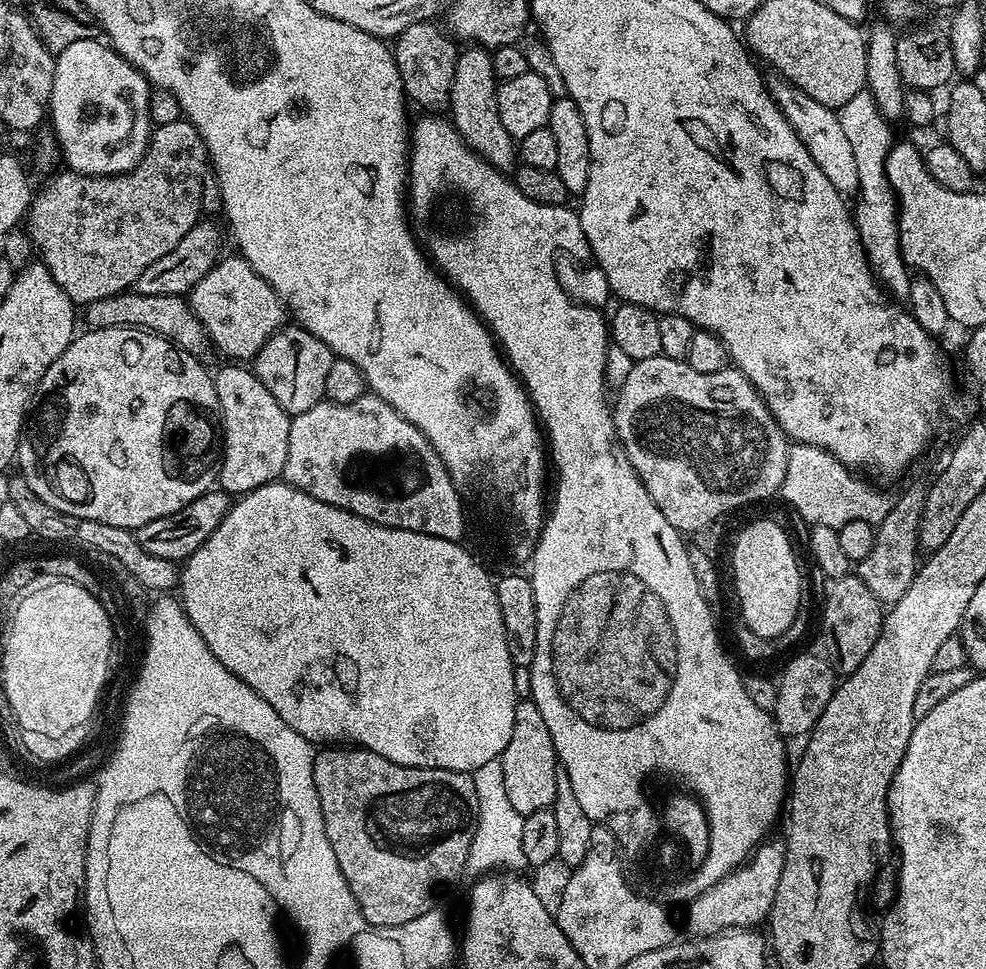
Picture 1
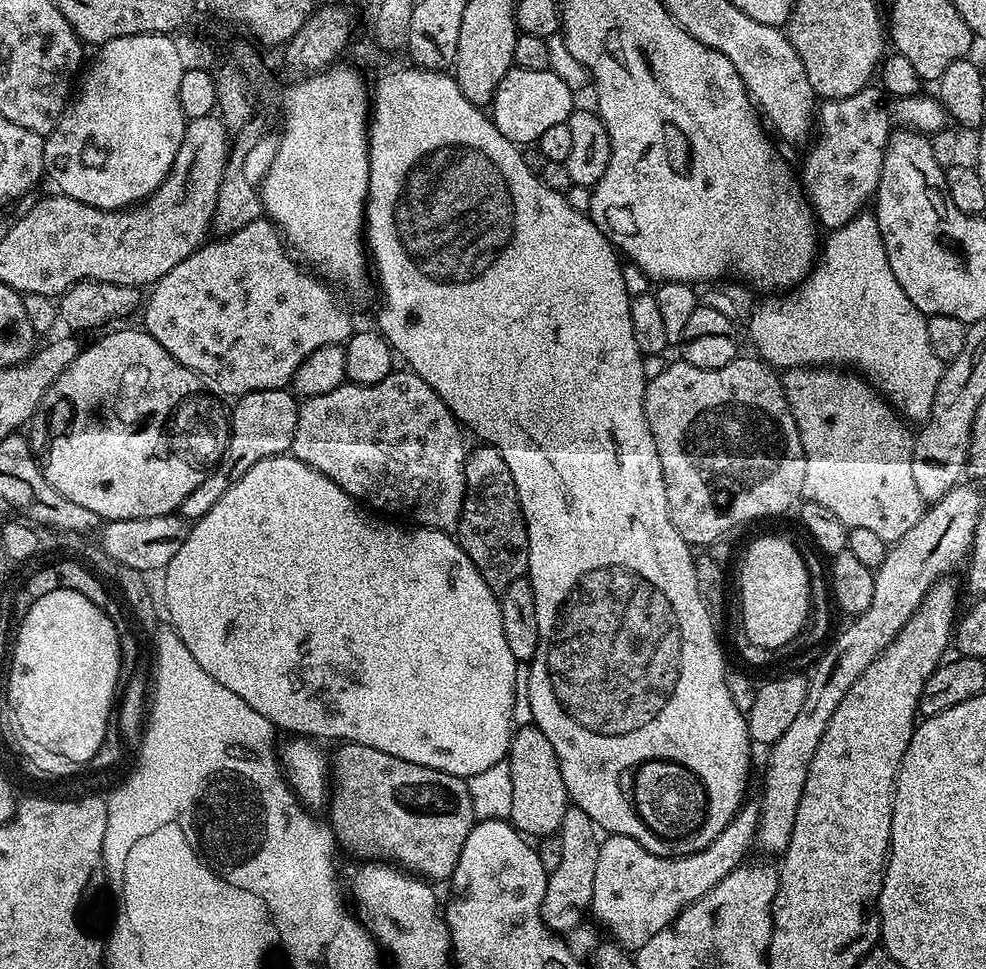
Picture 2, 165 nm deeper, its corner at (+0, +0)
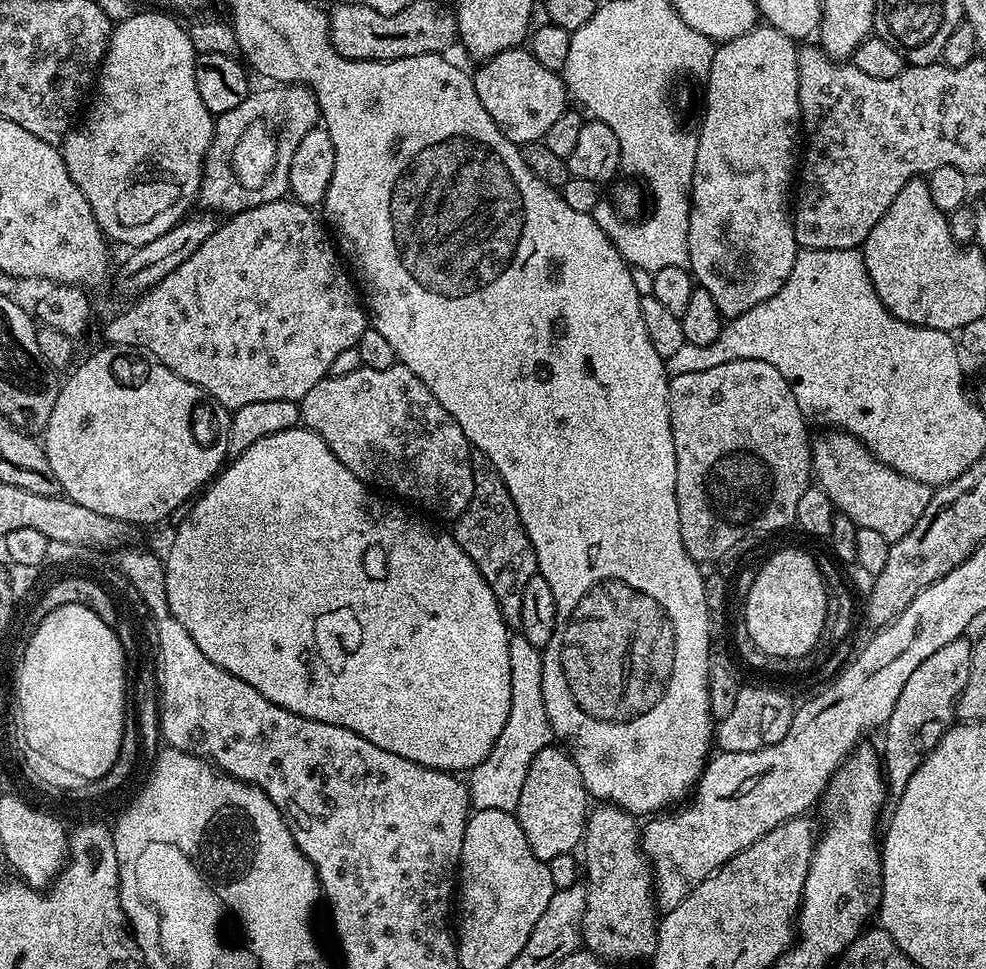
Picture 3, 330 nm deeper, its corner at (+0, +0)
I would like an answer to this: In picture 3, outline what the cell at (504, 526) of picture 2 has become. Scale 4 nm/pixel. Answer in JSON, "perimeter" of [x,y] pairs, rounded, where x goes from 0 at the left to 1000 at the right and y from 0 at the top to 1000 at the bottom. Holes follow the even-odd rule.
{"perimeter":[[[480,465],[479,492],[479,513],[471,529],[460,538],[460,552],[465,563],[485,584],[489,596],[493,596],[493,605],[497,605],[512,644],[523,646],[529,638],[529,609],[533,609],[538,596],[546,593],[542,563],[529,543],[529,535],[525,535],[517,506],[493,469]]]}

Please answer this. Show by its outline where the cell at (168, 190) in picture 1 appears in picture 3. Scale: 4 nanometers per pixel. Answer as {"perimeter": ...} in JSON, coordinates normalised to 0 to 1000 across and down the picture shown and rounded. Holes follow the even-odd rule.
{"perimeter":[[[309,88],[275,90],[265,95],[253,94],[252,100],[241,105],[237,114],[229,114],[218,121],[202,201],[212,216],[222,216],[222,211],[235,211],[236,220],[248,219],[293,201],[298,155],[302,155],[312,135],[326,127],[325,110],[319,97]]]}

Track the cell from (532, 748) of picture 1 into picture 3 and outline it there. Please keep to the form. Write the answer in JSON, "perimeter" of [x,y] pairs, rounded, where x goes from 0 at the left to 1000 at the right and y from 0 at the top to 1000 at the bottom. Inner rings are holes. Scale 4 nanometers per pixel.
{"perimeter":[[[568,770],[546,774],[546,778],[542,778],[542,786],[538,786],[538,795],[533,795],[533,807],[529,810],[529,819],[525,822],[525,832],[521,839],[538,869],[538,877],[542,877],[547,888],[553,890],[558,885],[566,885],[566,881],[583,880],[592,866],[597,837],[598,822],[590,807],[590,799],[586,799],[586,791],[575,775]]]}

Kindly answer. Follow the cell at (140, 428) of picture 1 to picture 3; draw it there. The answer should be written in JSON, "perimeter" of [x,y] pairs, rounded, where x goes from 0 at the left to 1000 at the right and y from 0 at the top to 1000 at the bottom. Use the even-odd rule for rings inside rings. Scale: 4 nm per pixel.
{"perimeter":[[[114,357],[104,358],[99,360],[94,367],[87,368],[85,373],[82,370],[72,381],[73,389],[69,393],[66,391],[61,397],[61,406],[55,415],[55,423],[51,423],[51,436],[43,447],[45,467],[51,477],[51,485],[55,485],[55,489],[59,493],[62,509],[79,522],[87,522],[87,526],[95,526],[95,530],[127,537],[129,541],[135,543],[158,541],[161,537],[169,538],[175,526],[181,522],[191,520],[204,505],[214,499],[223,484],[228,482],[229,476],[232,474],[232,422],[224,419],[216,409],[206,405],[201,398],[197,398],[197,394],[189,394],[189,390],[181,390],[181,386],[173,384],[166,376],[151,374],[149,370],[146,370],[147,373],[137,372],[134,368],[137,366],[131,365],[129,362],[119,361]]]}

